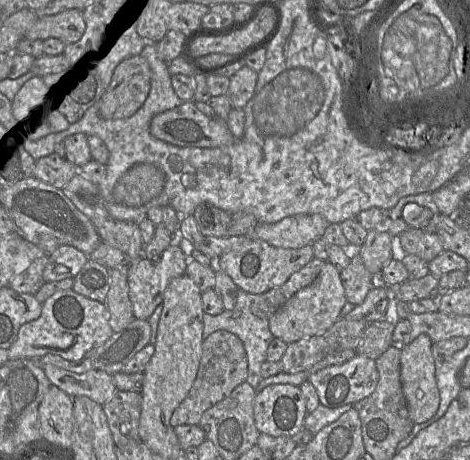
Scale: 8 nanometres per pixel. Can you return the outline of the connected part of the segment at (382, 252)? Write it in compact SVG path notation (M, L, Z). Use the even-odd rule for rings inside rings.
M367 231L366 240L359 249L359 255L366 269L374 277L377 277L391 260L393 239L394 237L387 232Z

